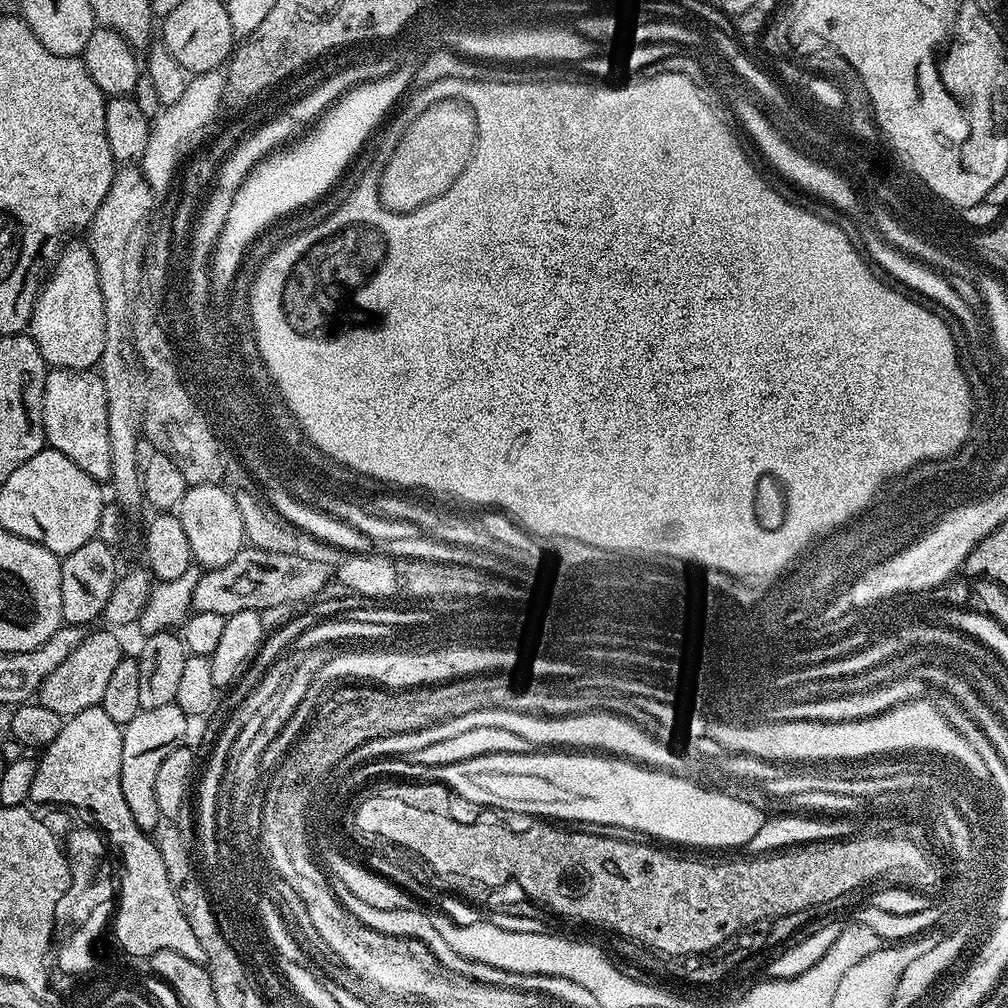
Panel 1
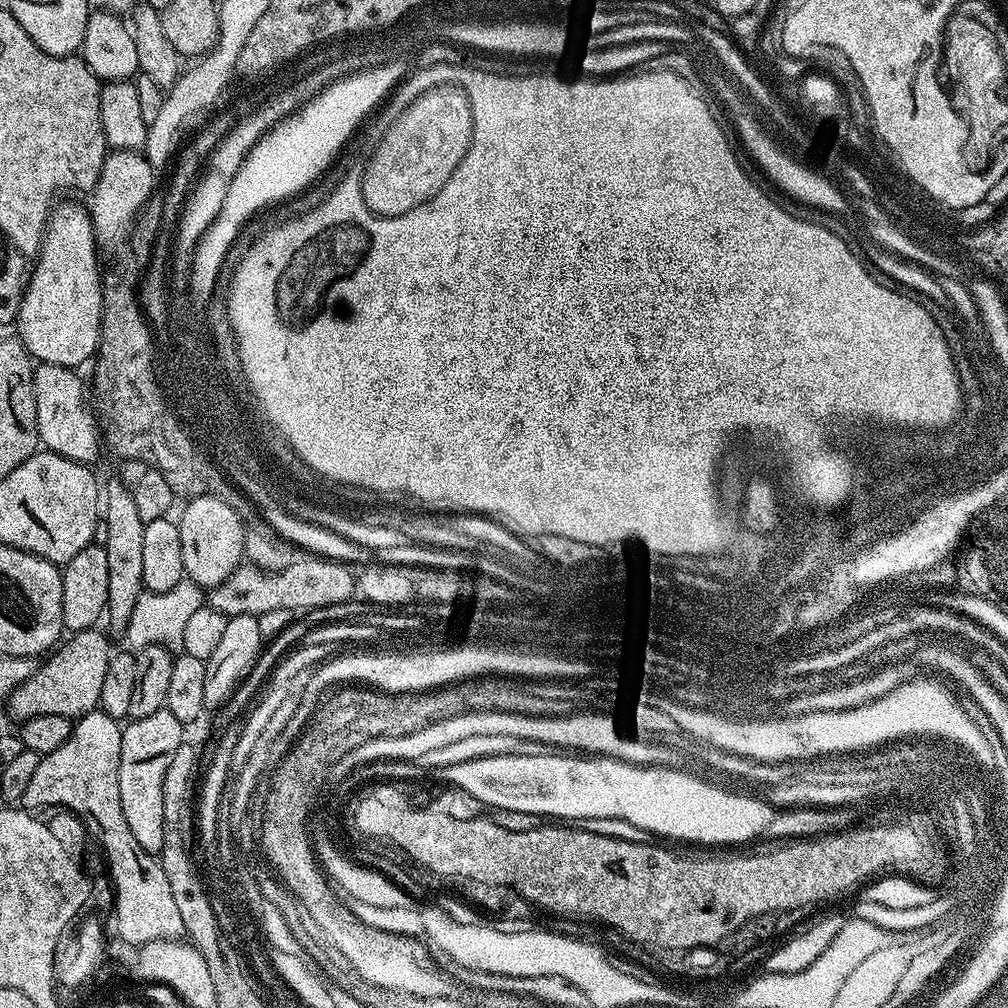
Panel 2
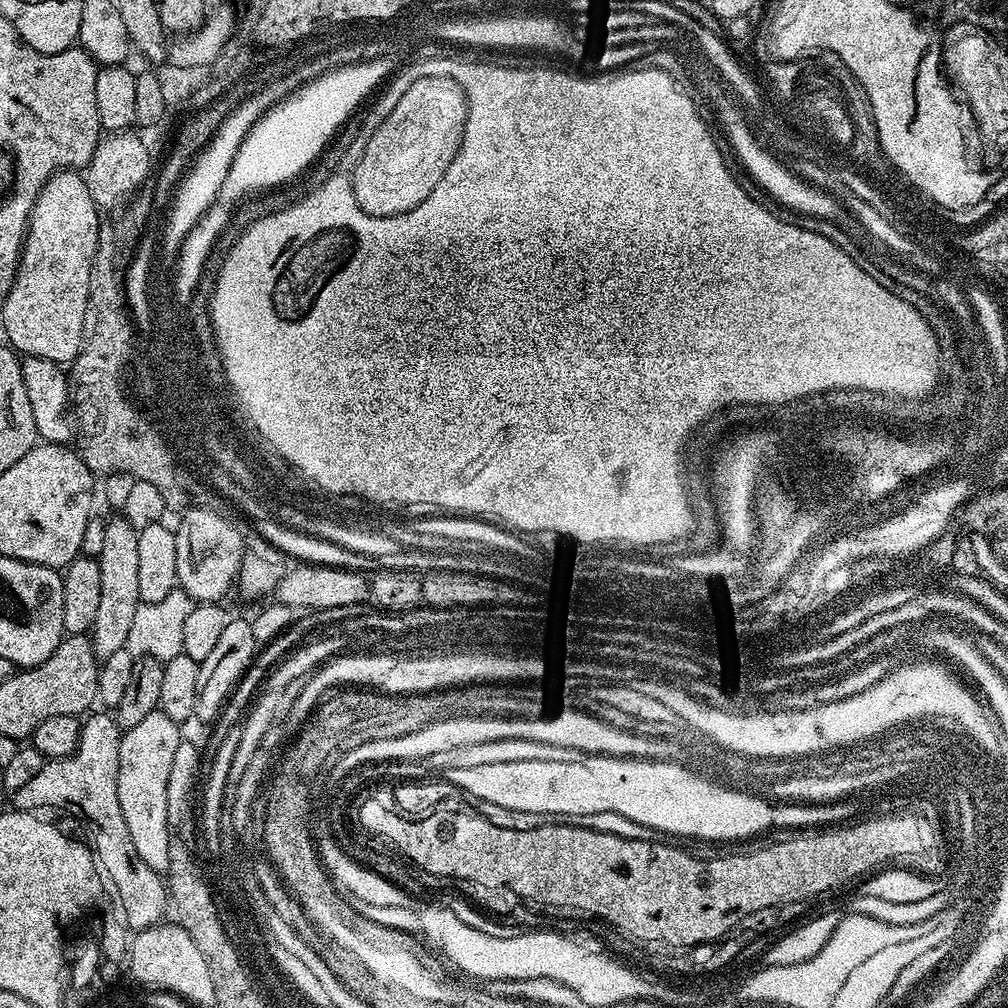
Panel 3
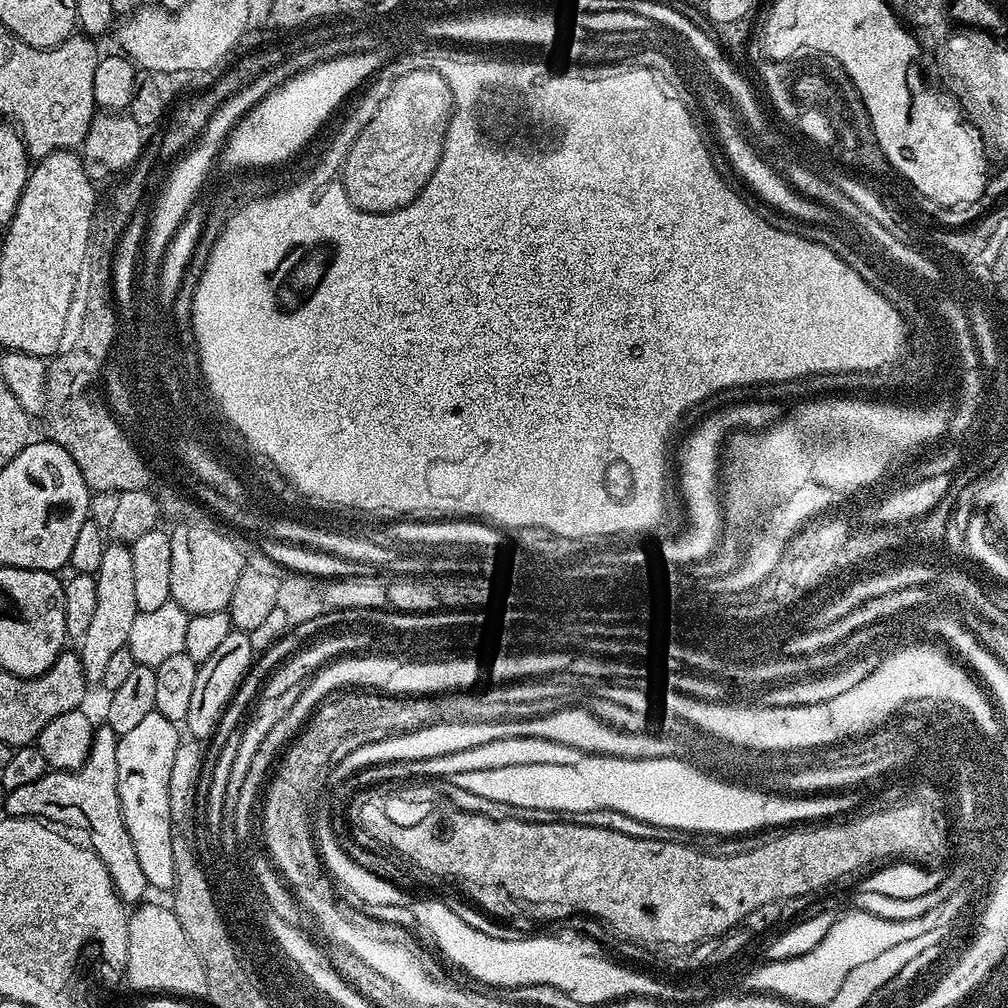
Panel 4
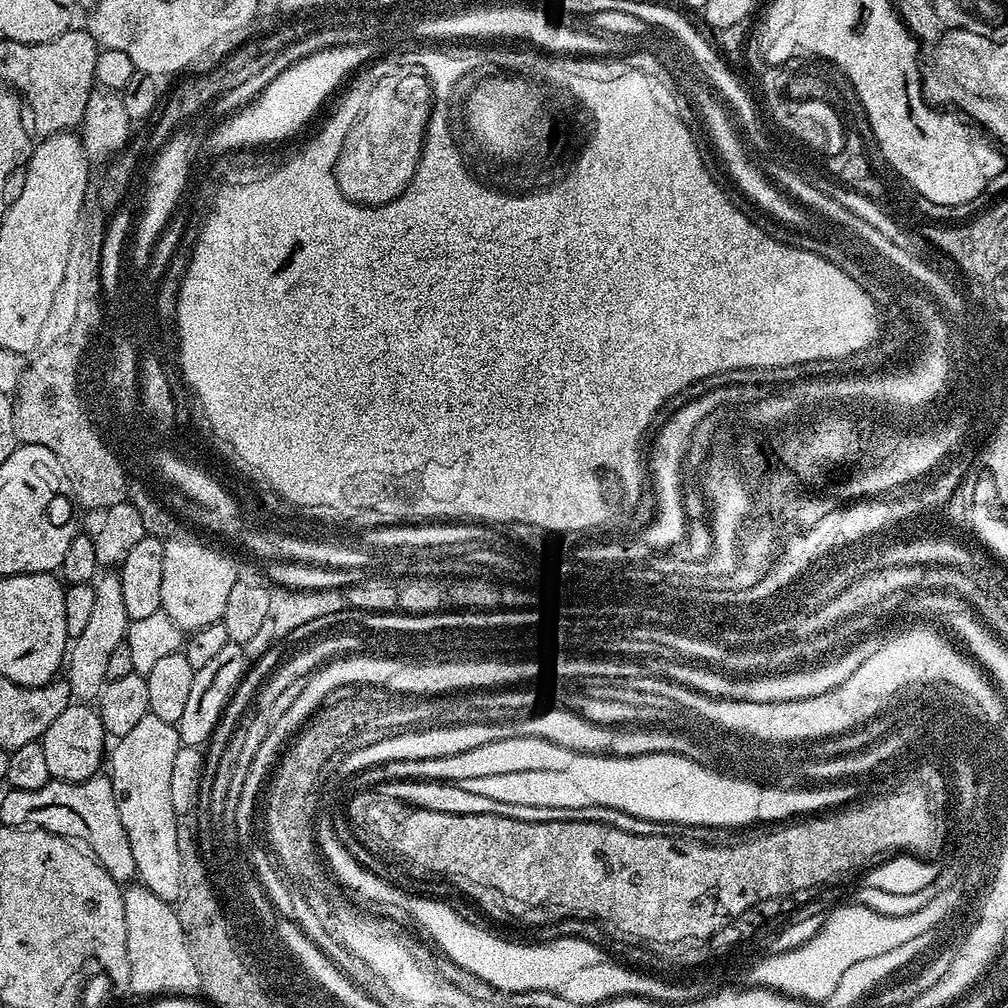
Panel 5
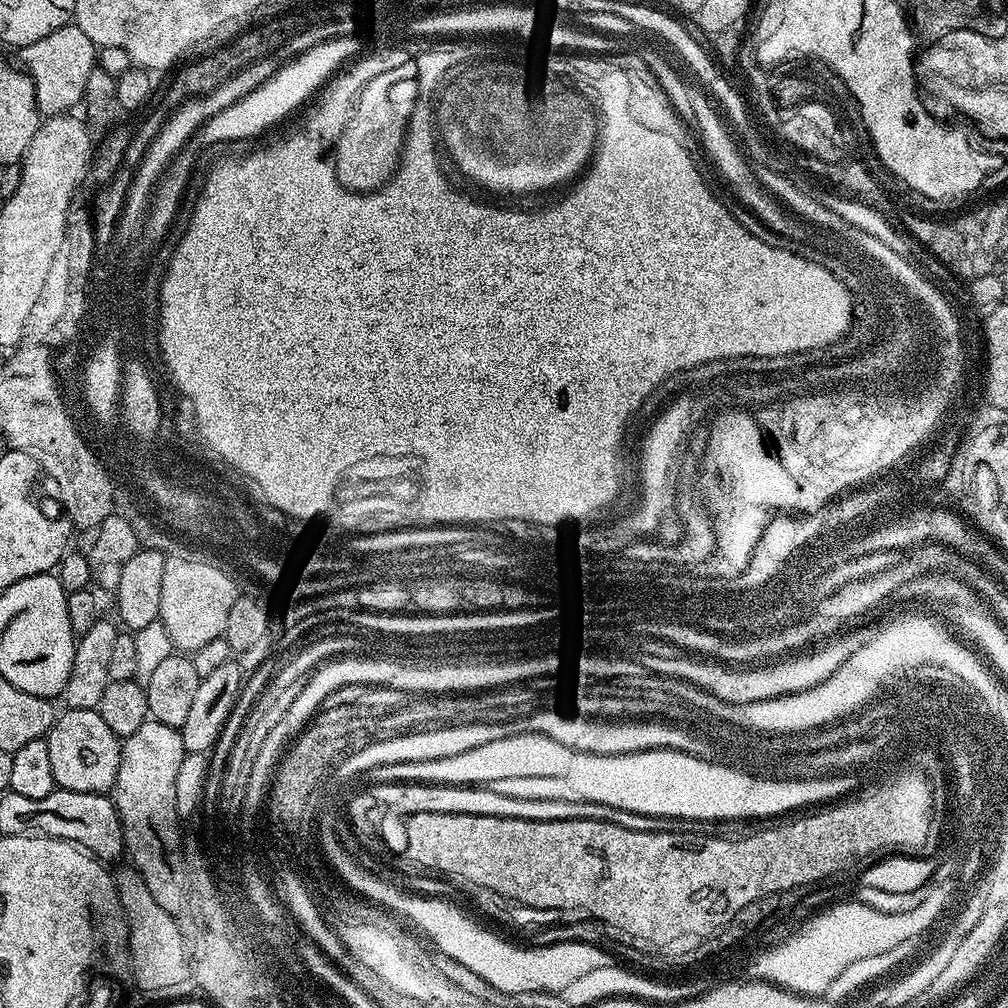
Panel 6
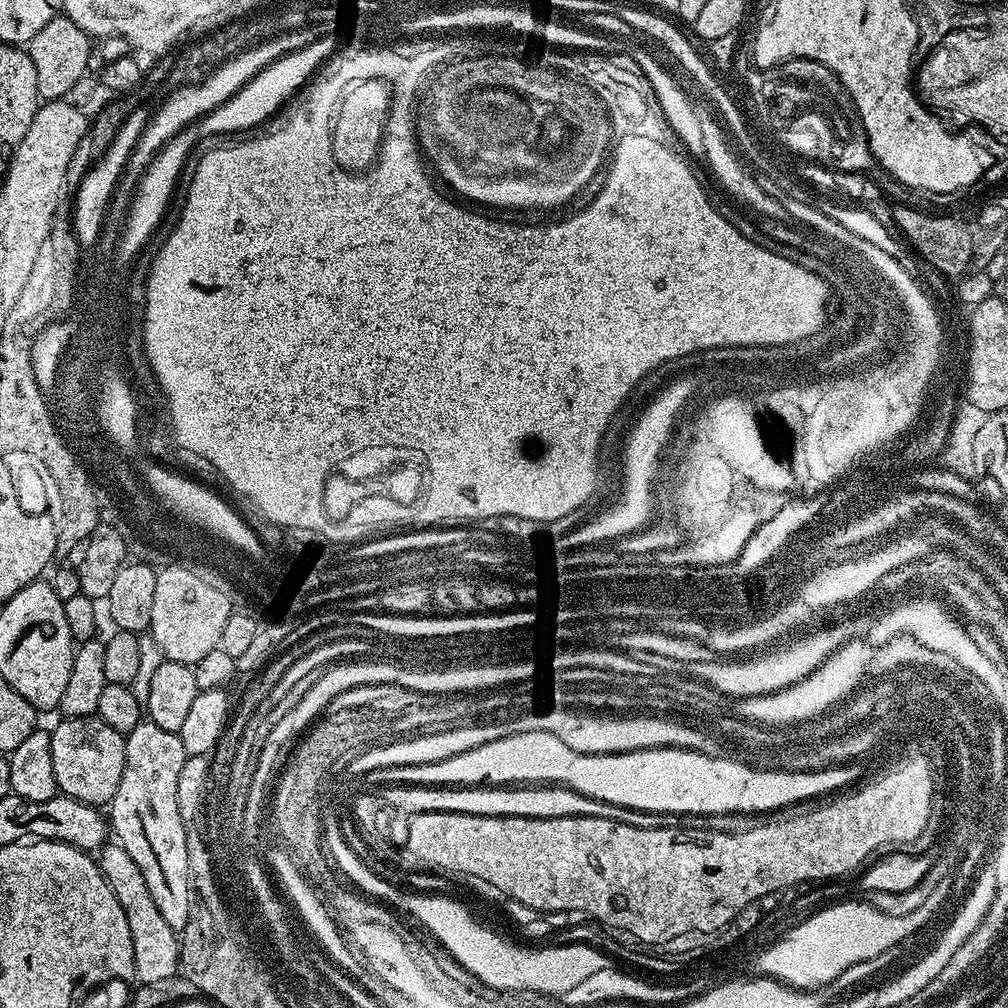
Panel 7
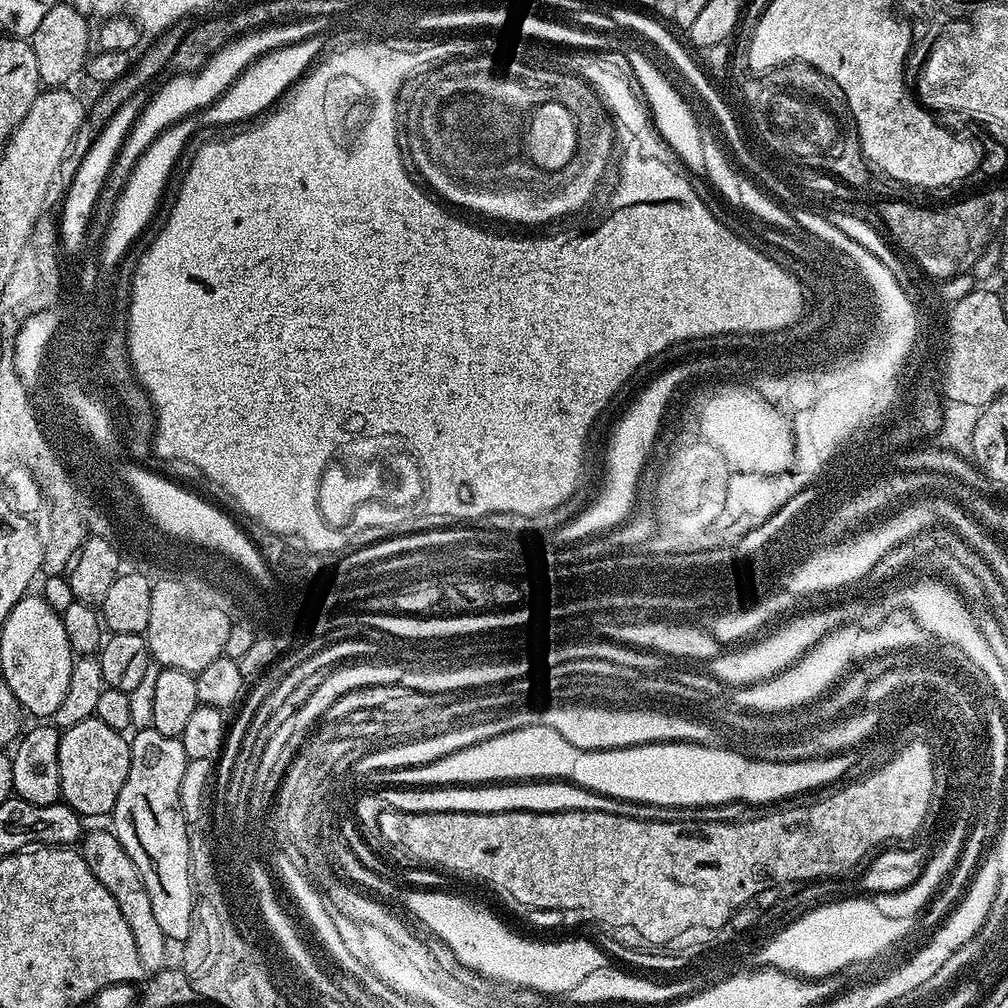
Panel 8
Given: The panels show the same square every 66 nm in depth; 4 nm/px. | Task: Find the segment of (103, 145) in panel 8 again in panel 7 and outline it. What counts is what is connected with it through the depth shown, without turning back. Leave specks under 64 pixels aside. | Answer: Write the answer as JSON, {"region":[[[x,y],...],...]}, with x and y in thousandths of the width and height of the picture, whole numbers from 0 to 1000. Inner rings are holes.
{"region":[[[136,105],[125,117],[125,121],[121,121],[117,133],[113,133],[113,141],[109,141],[105,153],[101,153],[101,157],[97,157],[97,161],[93,161],[93,165],[87,168],[86,173],[81,175],[79,182],[74,185],[73,191],[75,194],[73,193],[71,198],[71,222],[72,232],[77,236],[80,247],[90,248],[98,240],[99,229],[111,199],[111,189],[114,188],[117,177],[121,173],[137,137],[141,137],[141,129],[147,124],[151,113],[152,108],[150,106]]]}

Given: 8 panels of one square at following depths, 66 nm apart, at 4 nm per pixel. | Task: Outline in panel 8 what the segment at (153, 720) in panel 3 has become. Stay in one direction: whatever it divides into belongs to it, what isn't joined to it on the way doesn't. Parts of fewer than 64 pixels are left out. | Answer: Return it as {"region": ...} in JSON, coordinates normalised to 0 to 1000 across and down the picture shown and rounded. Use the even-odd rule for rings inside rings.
{"region":[[[153,721],[141,722],[130,731],[129,768],[125,768],[125,776],[121,776],[121,784],[117,788],[117,796],[109,807],[110,824],[114,825],[117,835],[129,847],[129,855],[137,859],[137,867],[141,867],[141,875],[145,879],[145,887],[149,887],[149,899],[153,903],[153,911],[157,919],[161,919],[161,927],[171,935],[186,933],[190,922],[190,838],[187,836],[187,814],[179,803],[179,781],[185,768],[187,749],[179,733],[165,728],[157,728]]]}

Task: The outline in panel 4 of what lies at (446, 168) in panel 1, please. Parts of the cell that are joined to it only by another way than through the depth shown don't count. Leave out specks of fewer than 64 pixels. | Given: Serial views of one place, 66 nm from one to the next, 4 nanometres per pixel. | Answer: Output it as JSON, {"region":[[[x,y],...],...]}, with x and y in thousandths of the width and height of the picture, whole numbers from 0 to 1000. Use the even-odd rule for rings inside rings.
{"region":[[[413,65],[409,75],[401,75],[393,83],[393,91],[385,95],[385,103],[377,107],[377,115],[369,119],[369,127],[349,147],[343,188],[349,203],[361,210],[390,210],[403,205],[438,163],[448,105],[448,87],[432,66]]]}

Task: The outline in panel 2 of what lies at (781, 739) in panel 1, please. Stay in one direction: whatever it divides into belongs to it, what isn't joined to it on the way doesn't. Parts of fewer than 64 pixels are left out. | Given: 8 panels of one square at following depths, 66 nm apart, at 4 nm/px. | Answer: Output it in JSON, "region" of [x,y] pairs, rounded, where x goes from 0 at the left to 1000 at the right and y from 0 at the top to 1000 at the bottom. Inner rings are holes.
{"region":[[[925,673],[905,675],[901,679],[891,681],[874,694],[851,700],[850,703],[779,710],[779,715],[774,718],[774,722],[778,722],[778,730],[786,730],[786,734],[782,734],[782,746],[786,746],[786,750],[802,750],[816,746],[831,748],[831,744],[859,740],[869,744],[888,730],[914,727],[919,720],[924,720],[931,726],[946,726],[950,732],[954,732],[956,742],[964,742],[964,746],[968,746],[968,750],[972,750],[976,758],[984,758],[985,735],[981,727],[979,725],[976,727],[956,707],[955,700],[935,680],[928,679],[933,677],[921,674]]]}

